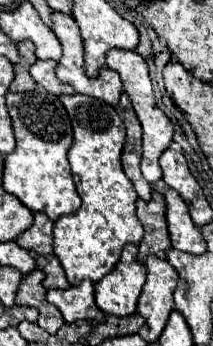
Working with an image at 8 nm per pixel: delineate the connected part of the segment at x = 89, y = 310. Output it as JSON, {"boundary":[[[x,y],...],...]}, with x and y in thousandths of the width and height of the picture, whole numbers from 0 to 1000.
{"boundary":[[[394,806],[376,824],[338,824],[329,835],[300,841],[235,835],[216,858],[225,876],[272,887],[310,934],[347,934],[366,922],[488,928],[488,905],[469,905],[441,870],[441,818],[423,806]]]}

